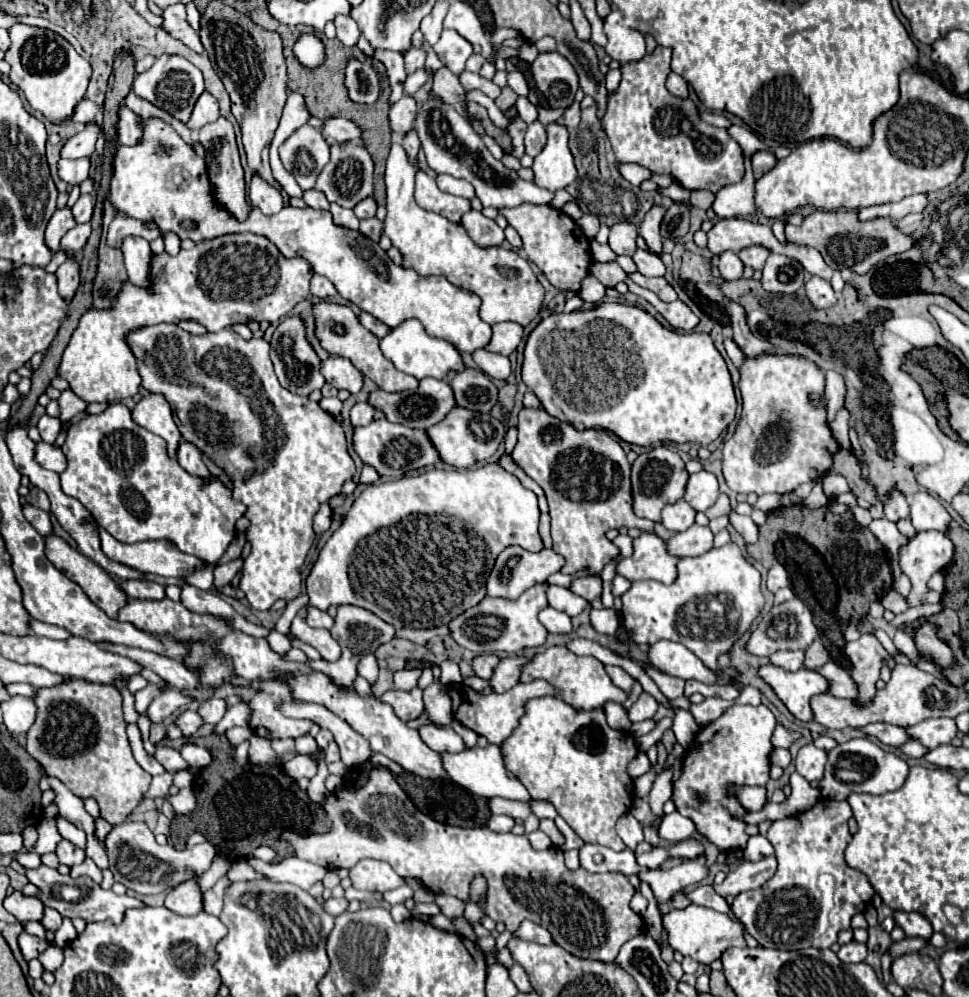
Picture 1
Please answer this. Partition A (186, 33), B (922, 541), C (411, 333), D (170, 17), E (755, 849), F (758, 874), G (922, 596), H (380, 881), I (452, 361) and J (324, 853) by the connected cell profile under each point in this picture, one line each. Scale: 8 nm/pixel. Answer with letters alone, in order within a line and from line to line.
A D
B G
C I
E
F
H
J

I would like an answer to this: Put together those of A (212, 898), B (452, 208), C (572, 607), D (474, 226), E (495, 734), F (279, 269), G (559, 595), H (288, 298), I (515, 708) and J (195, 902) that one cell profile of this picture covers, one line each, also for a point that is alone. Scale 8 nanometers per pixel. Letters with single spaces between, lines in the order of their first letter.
A
B
C G
D
E I
F H
J

